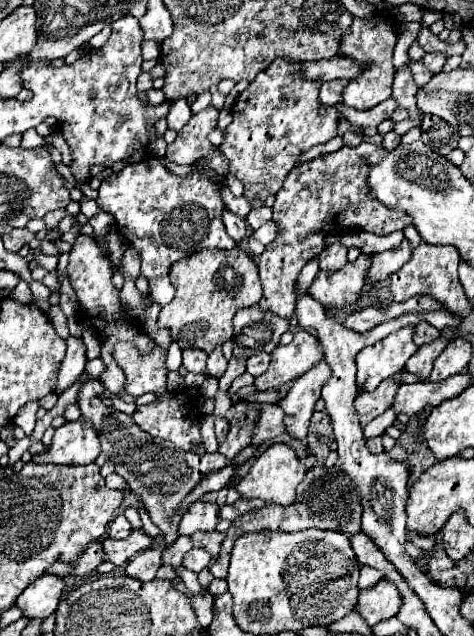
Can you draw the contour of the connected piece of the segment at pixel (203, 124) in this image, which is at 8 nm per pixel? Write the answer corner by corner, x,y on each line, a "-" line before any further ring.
213,105
195,113
189,123
177,133
177,139
167,145
165,159
171,159
179,165
193,165
201,159
207,159
213,171
227,175
229,161
225,161
225,155
207,139
207,133
217,127
217,117
219,109
215,109

